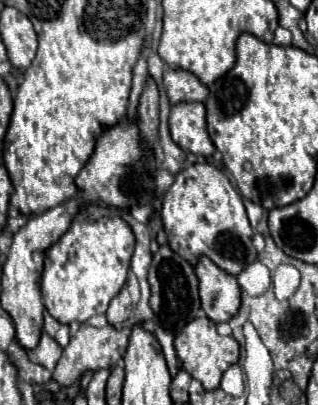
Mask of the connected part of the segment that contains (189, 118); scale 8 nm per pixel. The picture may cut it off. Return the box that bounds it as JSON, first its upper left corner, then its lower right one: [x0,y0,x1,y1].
[169,104,215,156]

